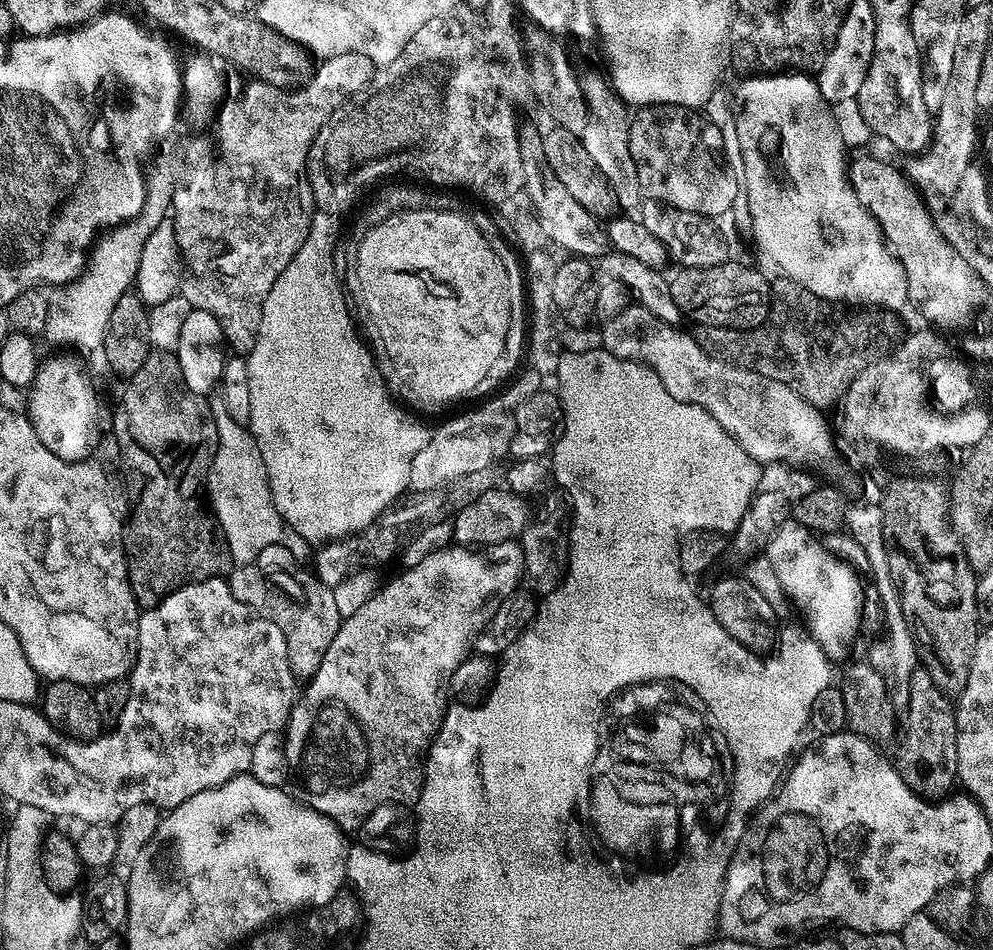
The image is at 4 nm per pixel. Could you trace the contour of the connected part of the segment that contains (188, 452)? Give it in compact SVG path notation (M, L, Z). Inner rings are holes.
M166 350L152 351L146 358L146 362L142 362L142 370L138 370L138 374L127 377L125 384L128 385L125 386L124 393L121 394L120 401L116 404L116 413L112 416L112 432L116 435L116 444L120 447L120 456L124 459L124 468L128 471L129 482L144 485L141 486L140 497L133 502L132 513L129 514L128 520L126 516L126 523L122 528L124 533L124 554L128 558L128 581L137 604L140 605L141 609L157 608L165 598L177 592L179 588L185 588L188 584L197 584L198 582L219 580L227 577L234 567L230 546L226 542L223 532L220 531L211 511L209 511L205 501L202 499L202 489L208 479L210 466L214 462L214 454L218 450L218 426L214 422L214 414L212 413L209 397L205 394L194 394L194 390L190 390L190 386L186 386L186 382L182 378L182 366L178 362L175 352L167 352Z

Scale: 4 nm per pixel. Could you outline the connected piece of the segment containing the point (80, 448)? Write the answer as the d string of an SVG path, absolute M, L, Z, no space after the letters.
M72 360L43 361L30 385L26 415L32 422L36 436L58 458L63 460L87 460L98 447L96 439L100 436L100 404L96 401L96 388L88 381L88 376Z

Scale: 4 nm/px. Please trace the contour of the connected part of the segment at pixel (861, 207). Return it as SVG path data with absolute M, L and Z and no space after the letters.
M756 74L738 88L738 111L735 113L736 126L734 135L744 151L744 172L742 168L742 196L746 206L750 210L752 219L751 239L780 267L779 271L788 276L798 286L806 286L810 294L818 294L818 298L831 300L840 306L867 306L868 308L879 308L881 310L896 310L903 304L909 303L908 282L904 273L904 267L895 252L889 247L884 237L884 231L880 223L869 212L867 205L860 201L860 196L850 179L850 160L846 155L846 149L842 142L842 134L838 134L838 126L832 117L832 105L822 98L819 83L812 80L808 74Z

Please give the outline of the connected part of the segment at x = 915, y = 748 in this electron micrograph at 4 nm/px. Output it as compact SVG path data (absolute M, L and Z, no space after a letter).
M917 670L912 676L912 690L908 693L911 704L906 717L908 738L904 753L895 757L898 774L911 786L913 792L929 802L939 802L953 791L958 777L958 730L953 701L934 686L930 674Z

